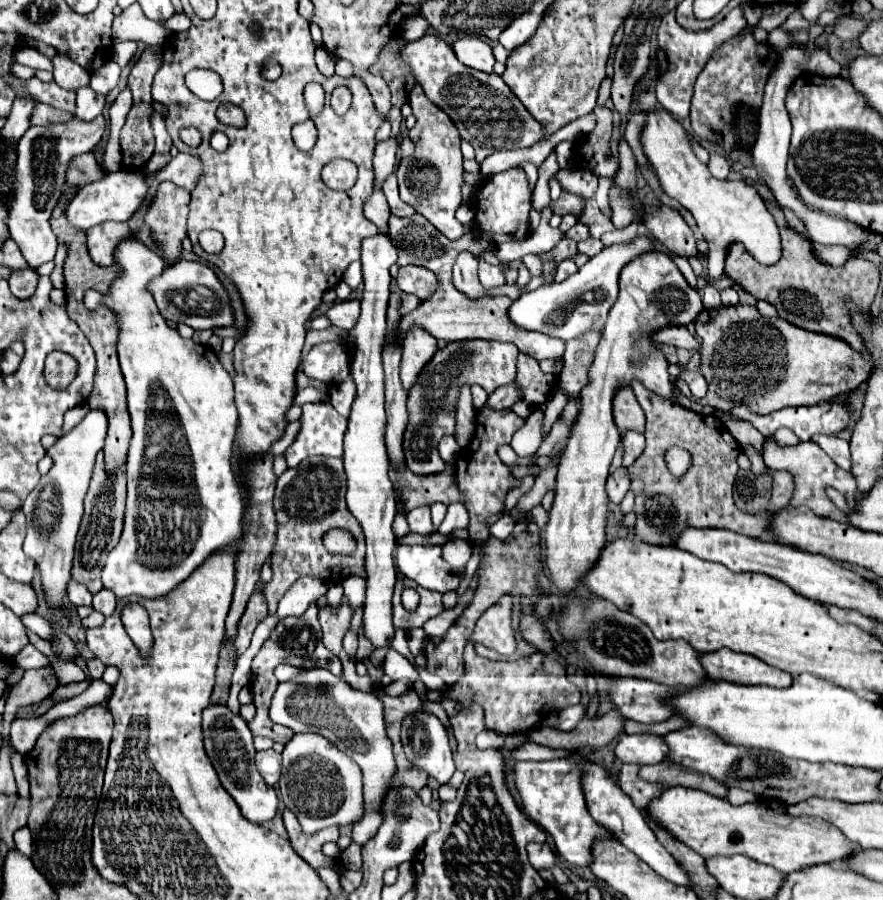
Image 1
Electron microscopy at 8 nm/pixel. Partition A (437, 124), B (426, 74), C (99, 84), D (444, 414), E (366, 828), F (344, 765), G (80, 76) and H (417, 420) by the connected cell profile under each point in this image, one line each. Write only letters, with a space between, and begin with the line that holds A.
A
B
C
D H
E
F
G

